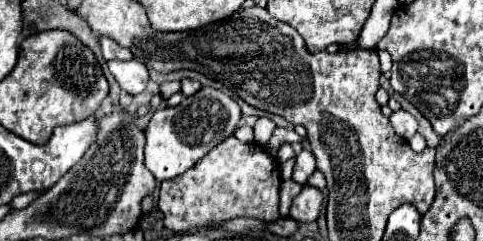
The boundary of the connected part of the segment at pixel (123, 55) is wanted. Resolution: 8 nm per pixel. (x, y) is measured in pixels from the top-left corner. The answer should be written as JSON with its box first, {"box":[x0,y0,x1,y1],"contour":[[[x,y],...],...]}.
{"box":[100,36,132,60],"contour":[[[102,36],[100,38],[100,48],[102,48],[102,54],[106,60],[130,60],[132,58],[132,52],[122,48],[118,42]]]}

